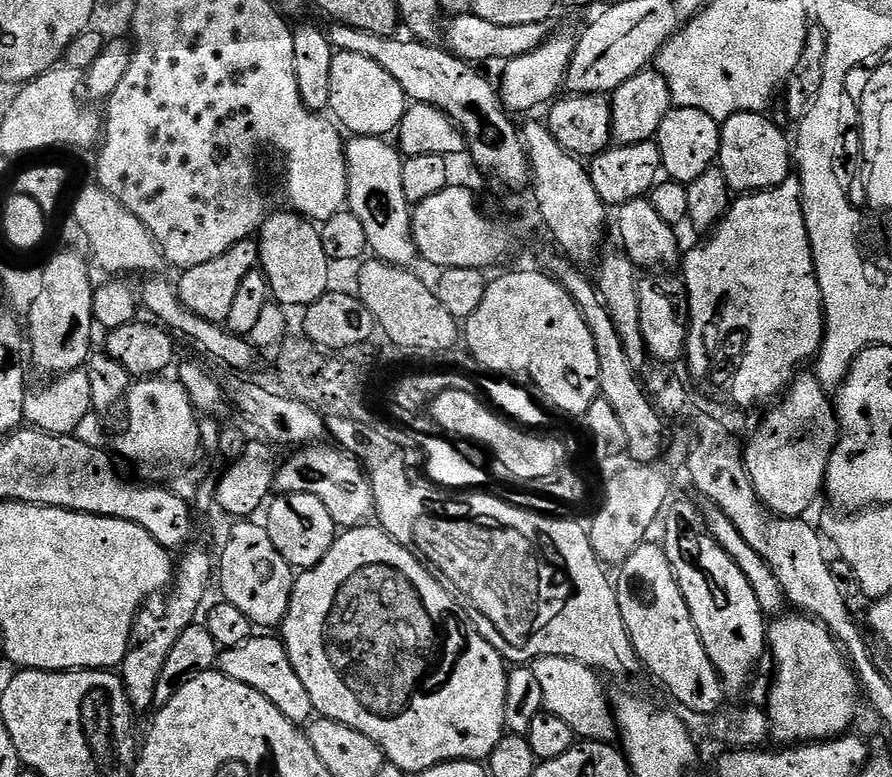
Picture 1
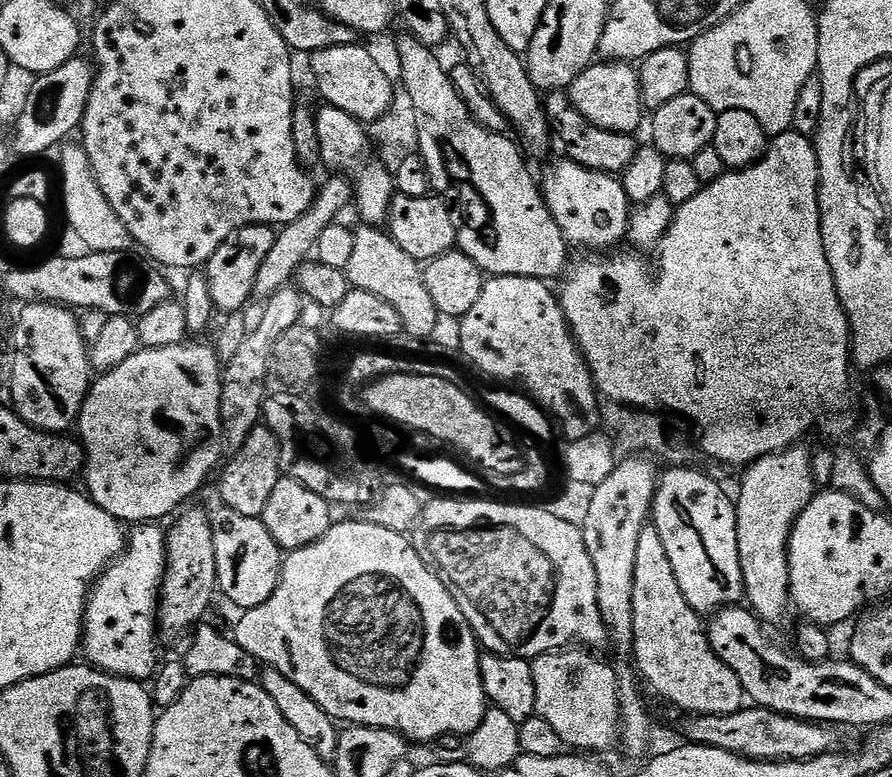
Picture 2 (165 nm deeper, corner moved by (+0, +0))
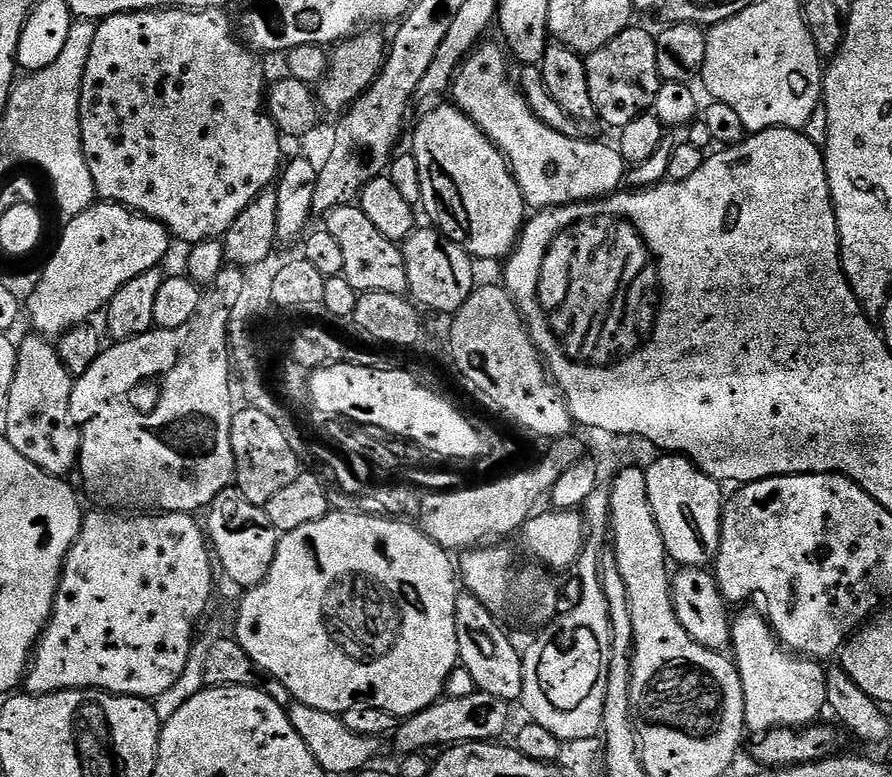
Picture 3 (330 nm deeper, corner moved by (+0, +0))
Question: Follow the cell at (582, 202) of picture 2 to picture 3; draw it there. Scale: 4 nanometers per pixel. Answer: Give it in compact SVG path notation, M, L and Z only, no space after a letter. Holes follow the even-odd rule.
M481 43L460 65L450 96L500 149L522 190L525 205L532 210L551 210L613 195L626 180L626 161L619 147L566 138L566 134L550 130L533 114L519 83L508 73L505 49L499 43L488 43Z

